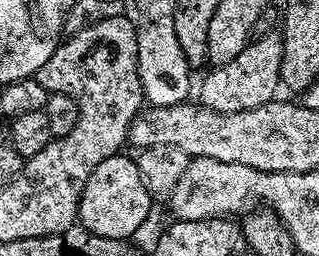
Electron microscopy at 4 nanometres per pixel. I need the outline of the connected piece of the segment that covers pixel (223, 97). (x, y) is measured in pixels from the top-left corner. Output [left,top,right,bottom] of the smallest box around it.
[199,32,284,113]

